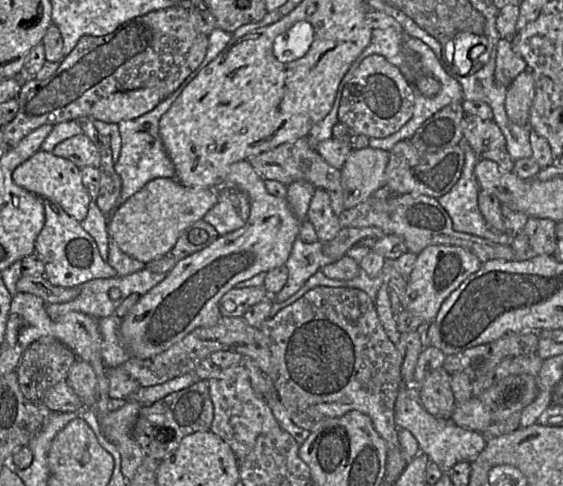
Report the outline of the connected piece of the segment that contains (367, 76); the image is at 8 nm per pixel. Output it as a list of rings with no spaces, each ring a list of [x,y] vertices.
[[[369,55],[361,62],[356,60],[340,83],[339,95],[338,121],[368,138],[384,138],[397,132],[413,115],[414,85],[398,67],[389,63],[381,55]]]

